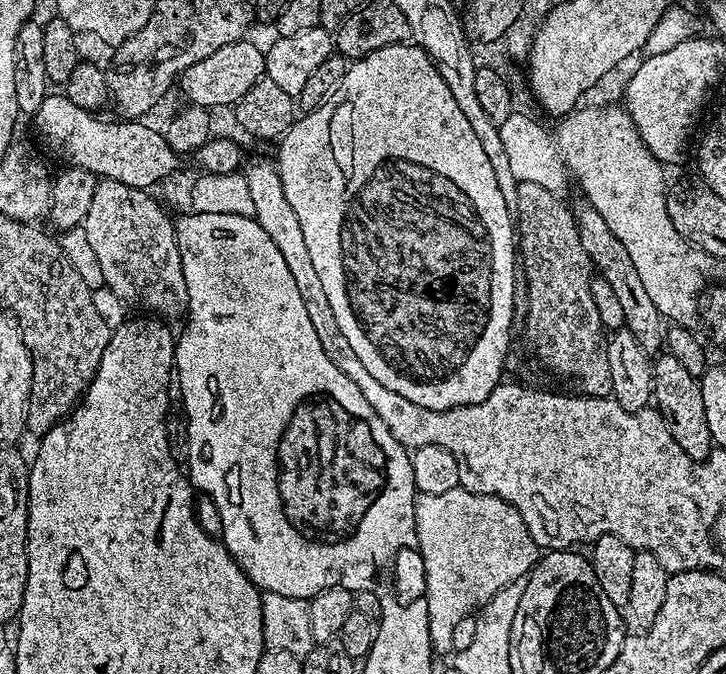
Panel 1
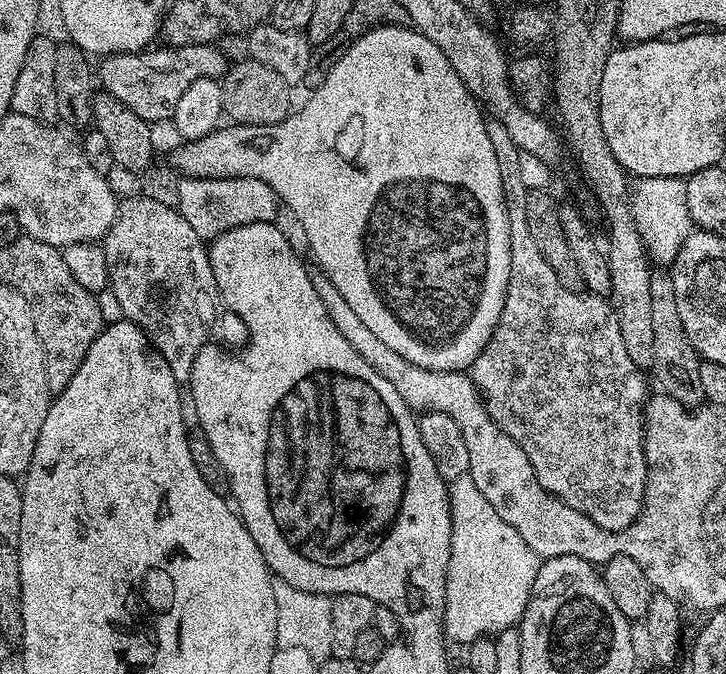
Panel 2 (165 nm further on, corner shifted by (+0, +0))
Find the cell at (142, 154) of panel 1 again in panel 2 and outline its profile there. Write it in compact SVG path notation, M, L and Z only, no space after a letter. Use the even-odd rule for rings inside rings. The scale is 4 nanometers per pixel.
M386 26L375 28L355 37L349 43L346 54L334 62L334 70L311 93L312 97L300 109L289 114L284 121L274 125L242 125L229 123L197 140L180 142L169 154L167 163L181 177L198 179L256 178L266 182L274 190L279 203L292 211L294 219L304 231L304 240L317 260L319 271L334 282L338 294L358 314L358 319L371 330L390 350L402 354L406 362L439 372L463 372L482 354L486 342L498 326L498 318L504 309L506 286L510 278L510 230L508 211L502 194L502 170L498 170L498 157L490 143L488 124L472 91L464 85L460 75L450 66L446 54L411 26L399 28Z

